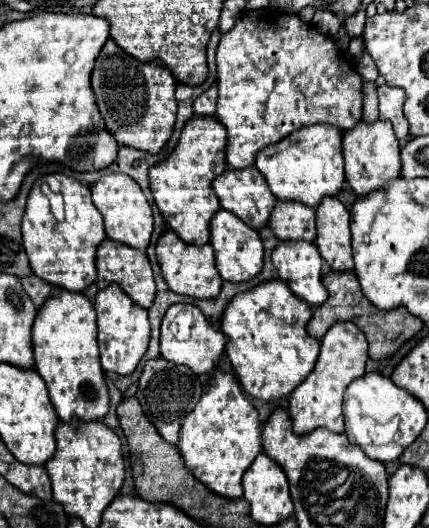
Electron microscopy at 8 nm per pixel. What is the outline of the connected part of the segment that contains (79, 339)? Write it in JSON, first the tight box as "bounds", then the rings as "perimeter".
{"bounds":[33,289,109,423],"perimeter":[[[61,289],[59,297],[47,299],[33,323],[33,349],[37,373],[49,389],[49,399],[63,423],[101,421],[109,413],[109,389],[99,363],[95,309],[83,293]]]}

